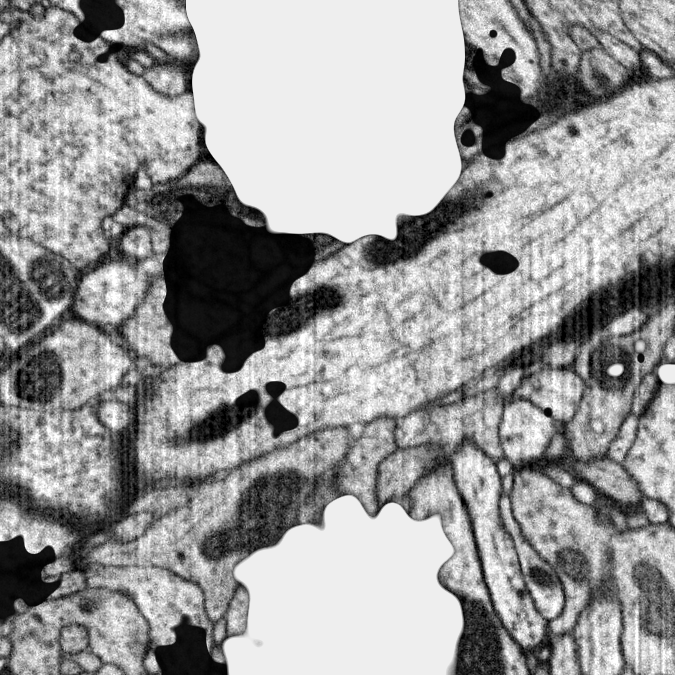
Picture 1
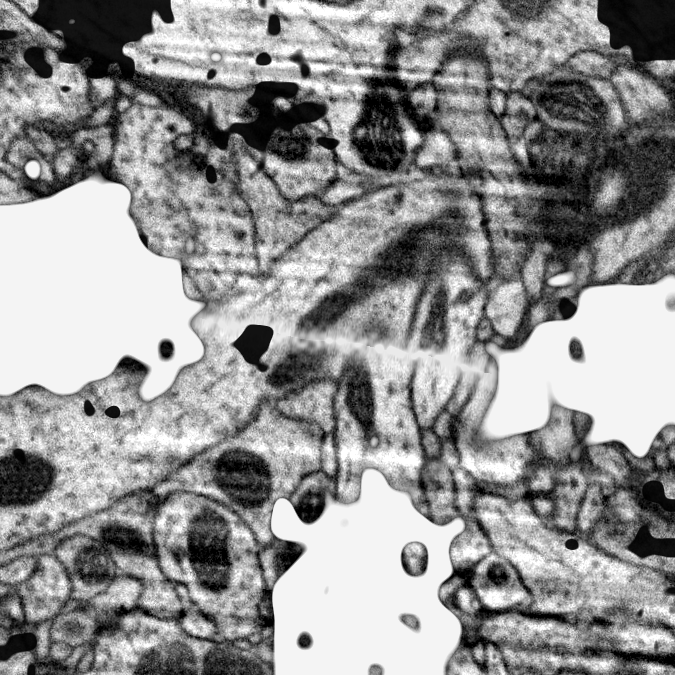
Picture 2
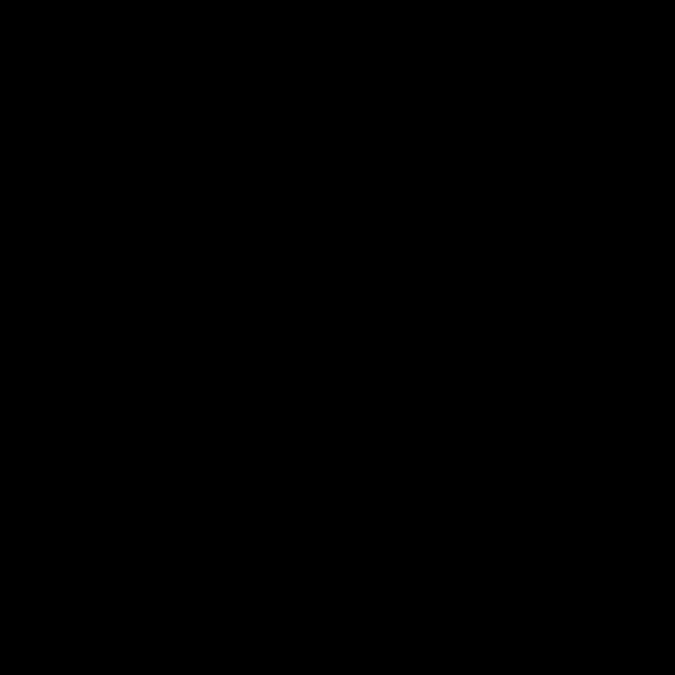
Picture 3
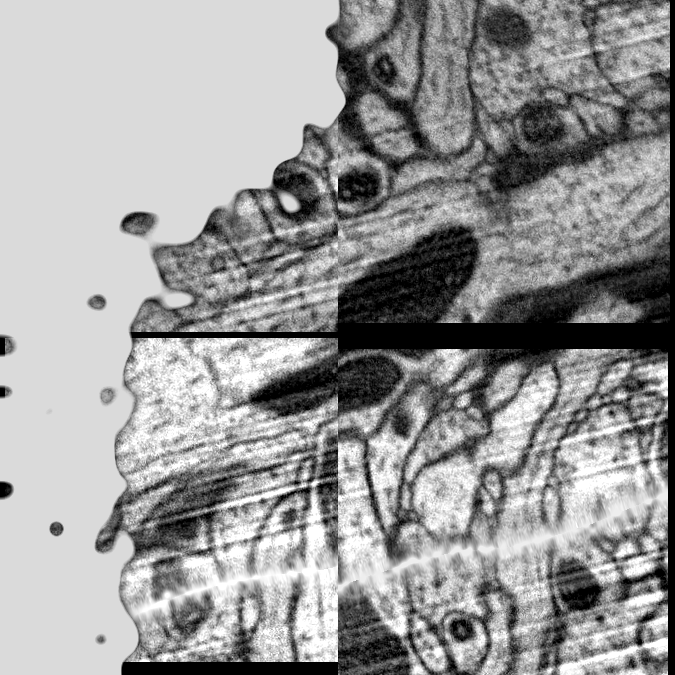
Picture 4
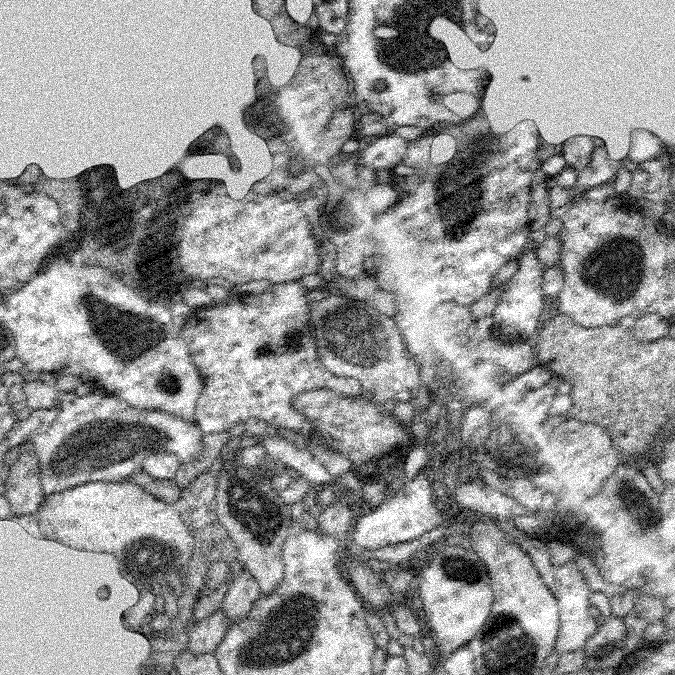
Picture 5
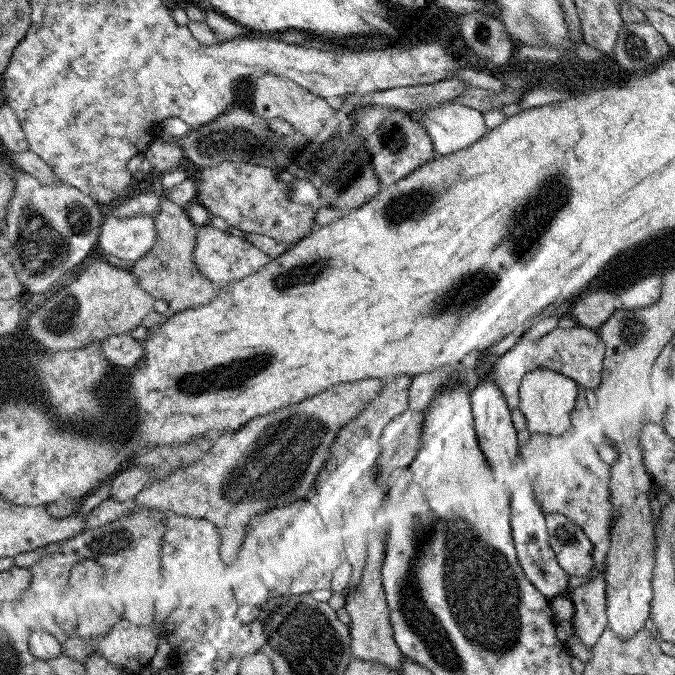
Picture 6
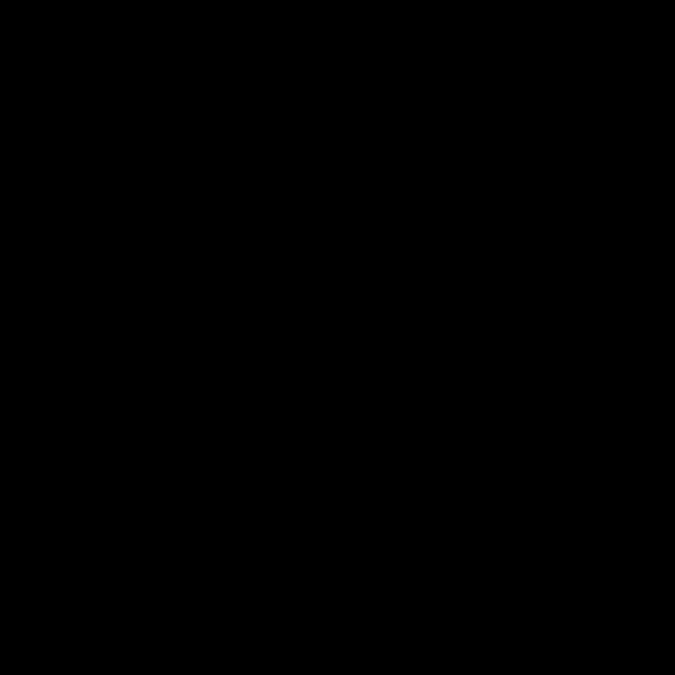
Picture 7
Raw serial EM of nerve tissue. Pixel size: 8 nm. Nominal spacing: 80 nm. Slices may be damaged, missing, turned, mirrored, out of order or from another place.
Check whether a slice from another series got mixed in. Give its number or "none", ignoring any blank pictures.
5

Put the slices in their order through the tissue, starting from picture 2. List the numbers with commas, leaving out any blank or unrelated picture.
2, 4, 6, 1

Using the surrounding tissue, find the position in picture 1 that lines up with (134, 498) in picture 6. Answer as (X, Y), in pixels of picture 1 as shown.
(120, 557)

